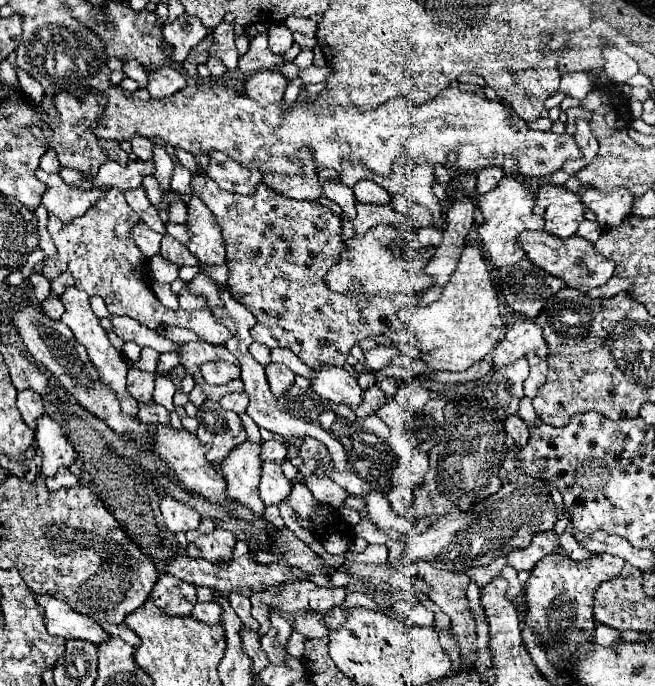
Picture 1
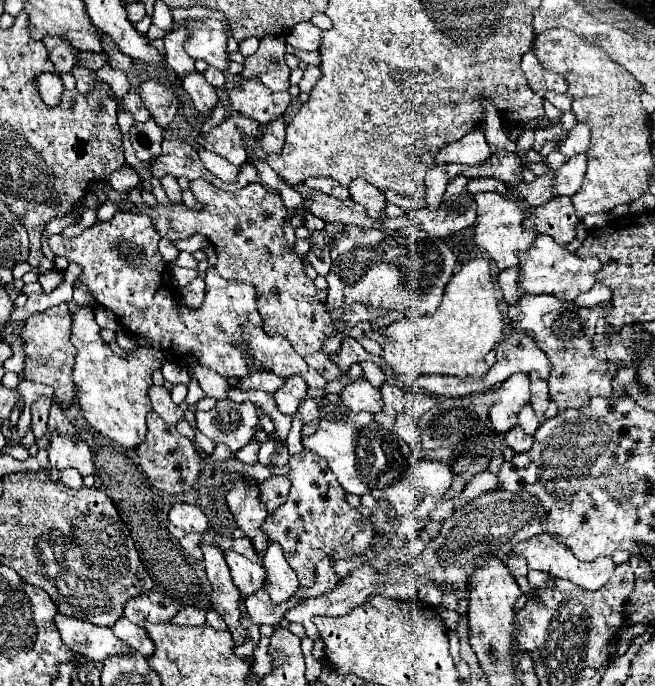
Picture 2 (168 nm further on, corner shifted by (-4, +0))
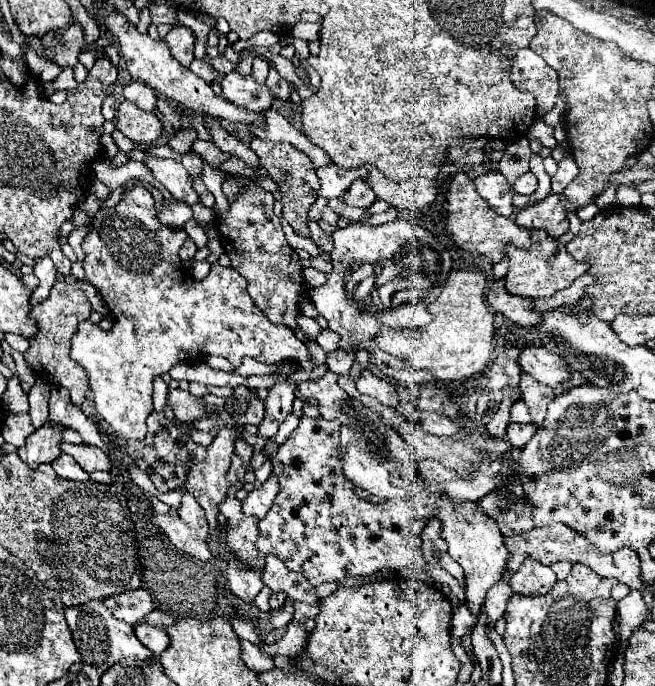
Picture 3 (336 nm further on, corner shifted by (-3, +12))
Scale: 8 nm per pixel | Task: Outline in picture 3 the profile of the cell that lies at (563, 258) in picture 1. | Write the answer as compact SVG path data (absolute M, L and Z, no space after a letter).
M532 230L532 246L528 250L504 248L504 256L508 256L508 274L506 274L506 292L524 296L524 298L544 298L552 296L558 290L568 288L578 276L588 272L588 264L574 260L562 244L558 244L544 230Z

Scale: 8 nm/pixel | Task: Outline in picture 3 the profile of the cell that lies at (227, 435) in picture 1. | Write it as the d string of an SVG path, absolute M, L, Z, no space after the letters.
M238 386L236 392L226 400L224 410L242 426L248 424L260 424L260 420L264 418L264 400L260 400L252 390L248 390L246 386Z

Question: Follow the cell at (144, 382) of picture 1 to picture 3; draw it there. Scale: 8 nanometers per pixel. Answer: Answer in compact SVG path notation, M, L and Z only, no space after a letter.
M180 388L168 392L168 404L172 406L172 410L180 422L196 422L196 420L202 420L204 416L216 412L216 410L208 410L200 398L192 396L190 392L184 392Z

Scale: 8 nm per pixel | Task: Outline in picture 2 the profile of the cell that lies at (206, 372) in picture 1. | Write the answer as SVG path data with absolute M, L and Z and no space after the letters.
M119 210L111 220L107 222L97 222L91 228L87 228L83 234L75 236L75 238L65 238L61 234L51 234L49 236L49 248L53 250L55 256L63 256L73 264L79 264L83 274L81 280L87 284L87 288L93 292L95 300L105 306L107 310L113 310L115 316L119 316L123 328L127 328L129 332L135 334L137 344L141 346L137 352L127 354L127 358L123 358L123 364L103 364L103 366L79 366L81 362L75 364L73 370L73 380L75 380L75 388L77 388L77 402L79 408L85 416L85 420L103 436L111 438L113 442L125 446L125 448L137 448L147 434L145 428L145 416L151 410L151 402L147 396L147 390L151 386L151 372L159 366L163 366L163 362L169 358L169 354L187 354L193 352L199 360L201 366L211 368L215 372L219 372L223 378L243 378L249 374L249 368L245 364L243 358L243 350L235 348L235 342L247 342L251 346L251 354L257 358L257 362L261 362L263 370L271 370L281 378L299 374L305 384L309 388L323 388L325 386L325 378L315 372L311 366L305 364L305 360L293 350L293 346L283 338L283 336L267 336L263 332L263 320L261 314L257 310L257 292L251 284L239 284L233 280L227 280L219 276L214 268L206 271L206 299L201 308L187 308L183 304L179 304L177 294L173 292L171 280L169 286L165 286L165 262L163 256L157 250L157 242L161 240L159 232L153 226L151 216L147 214L137 214L131 210Z

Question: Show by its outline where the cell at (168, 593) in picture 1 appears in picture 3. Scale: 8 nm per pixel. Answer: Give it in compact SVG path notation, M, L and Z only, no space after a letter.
M142 588L116 594L116 596L108 596L102 602L114 614L114 618L128 622L128 624L140 624L146 618L146 614L154 610L150 592Z

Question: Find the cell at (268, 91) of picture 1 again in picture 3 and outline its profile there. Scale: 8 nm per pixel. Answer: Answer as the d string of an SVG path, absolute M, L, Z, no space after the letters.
M234 70L222 78L220 86L222 86L222 96L226 100L252 112L264 112L274 102L266 84L258 84L252 76L244 78Z

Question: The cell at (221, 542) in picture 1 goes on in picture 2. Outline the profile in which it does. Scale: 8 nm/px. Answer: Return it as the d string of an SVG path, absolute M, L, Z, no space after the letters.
M225 550L223 552L225 562L231 570L231 578L235 582L235 586L245 594L253 594L257 590L263 588L263 580L265 580L265 570L261 564L253 564L251 560L243 558L241 554L233 552L233 550Z

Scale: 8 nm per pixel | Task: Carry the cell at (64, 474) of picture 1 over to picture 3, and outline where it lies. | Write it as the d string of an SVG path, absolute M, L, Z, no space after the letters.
M62 454L60 458L56 458L56 462L52 462L52 468L56 470L56 474L64 480L80 480L86 482L90 480L90 476L76 464L76 460L72 460L72 456Z

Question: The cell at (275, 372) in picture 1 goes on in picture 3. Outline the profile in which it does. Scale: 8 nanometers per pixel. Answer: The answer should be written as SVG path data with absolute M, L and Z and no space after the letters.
M276 382L270 388L270 394L266 398L266 416L258 424L258 436L270 438L278 432L278 426L284 422L284 418L292 412L296 384L294 382Z

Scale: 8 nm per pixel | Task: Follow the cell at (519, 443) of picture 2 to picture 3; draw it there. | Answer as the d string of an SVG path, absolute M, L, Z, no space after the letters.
M510 424L508 430L506 430L506 440L514 448L524 448L532 440L534 434L536 434L534 424Z

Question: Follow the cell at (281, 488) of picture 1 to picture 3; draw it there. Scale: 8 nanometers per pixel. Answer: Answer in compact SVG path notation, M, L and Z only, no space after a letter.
M270 476L260 488L252 490L252 492L248 494L248 498L242 502L244 514L256 516L256 518L264 518L266 512L268 512L268 508L270 508L272 502L274 502L276 490L278 490L276 480L272 480L272 476Z

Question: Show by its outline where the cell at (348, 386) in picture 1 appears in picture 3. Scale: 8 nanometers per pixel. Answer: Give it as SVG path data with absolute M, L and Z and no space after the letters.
M362 370L356 386L358 386L358 390L362 394L368 394L368 396L380 400L384 406L396 408L398 402L400 402L400 396L396 392L396 386L390 384L388 380L382 380L382 378L374 376L370 370Z

